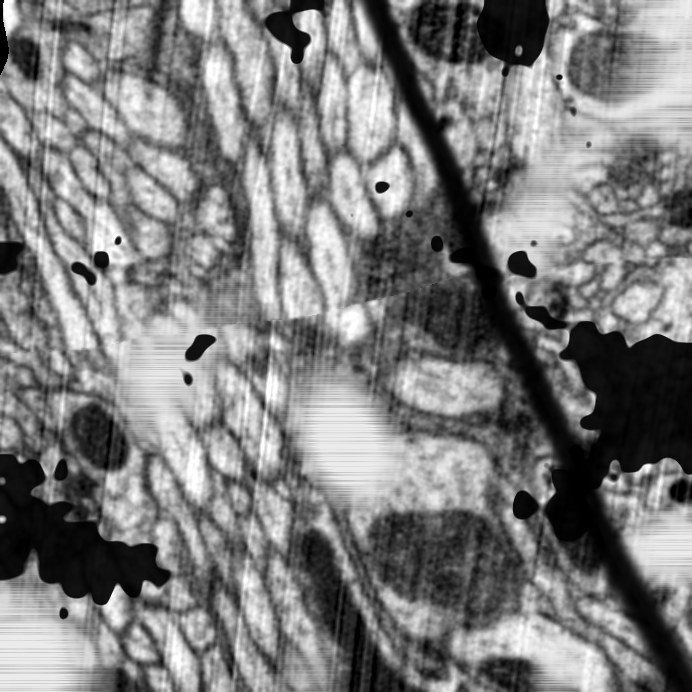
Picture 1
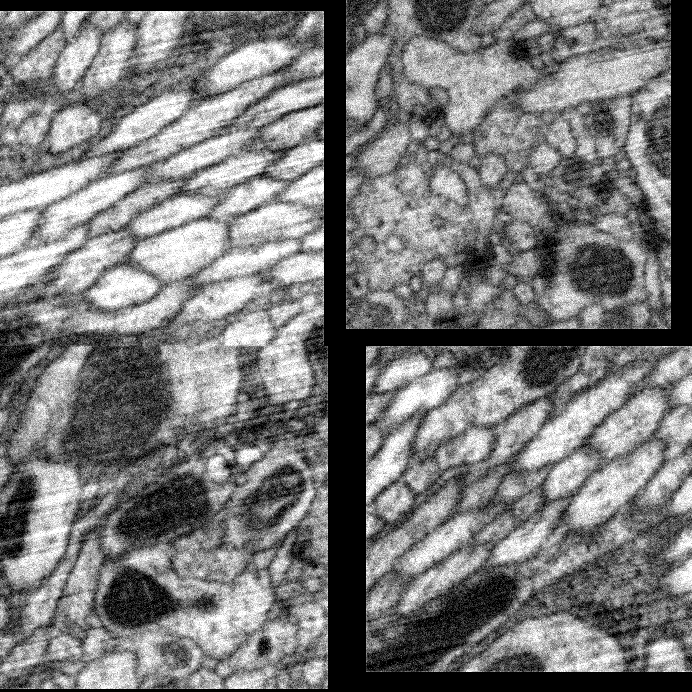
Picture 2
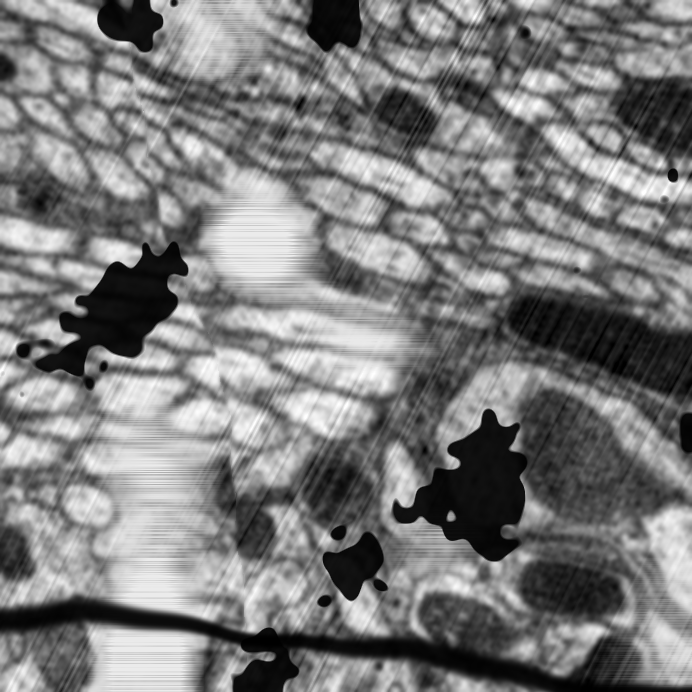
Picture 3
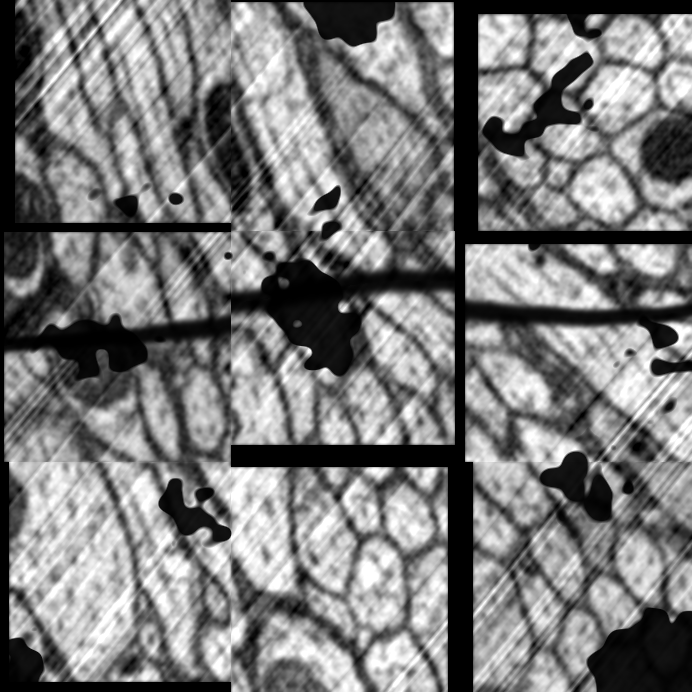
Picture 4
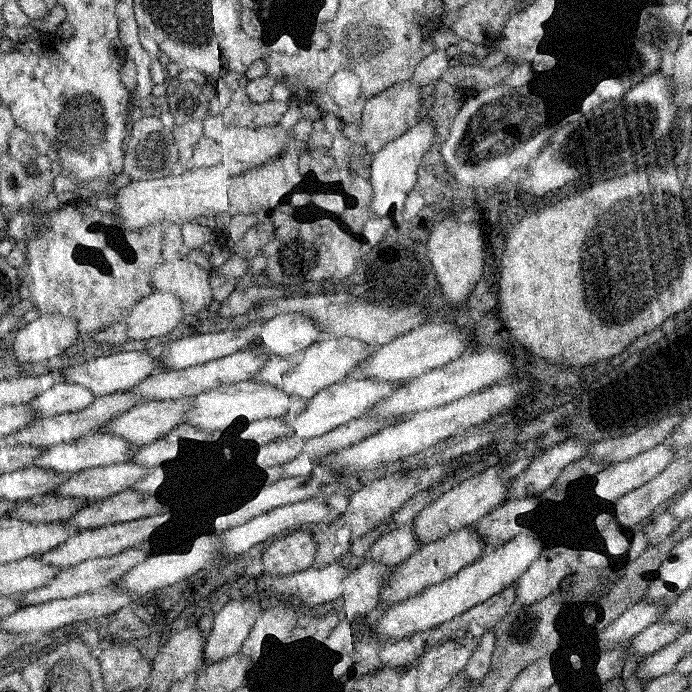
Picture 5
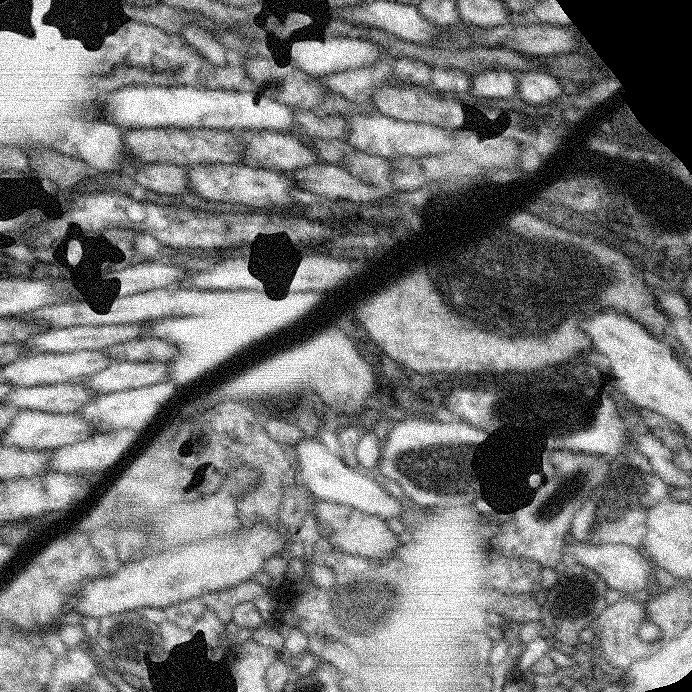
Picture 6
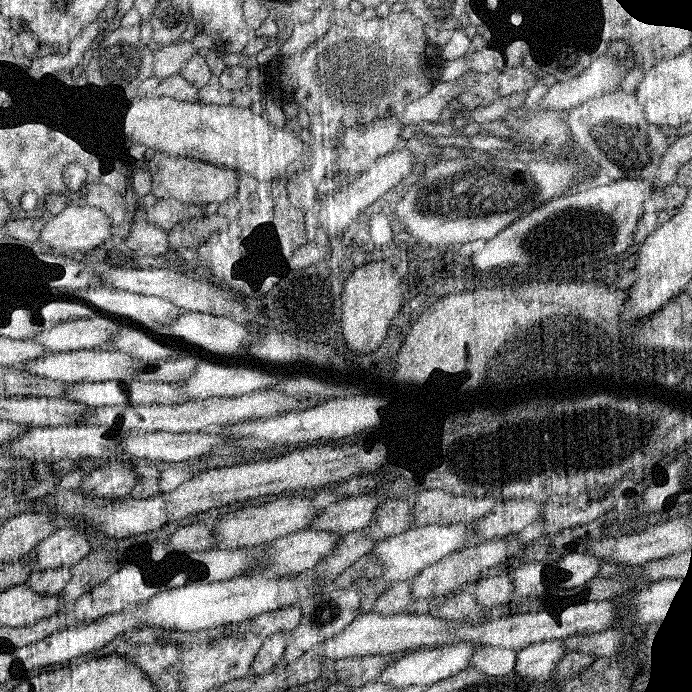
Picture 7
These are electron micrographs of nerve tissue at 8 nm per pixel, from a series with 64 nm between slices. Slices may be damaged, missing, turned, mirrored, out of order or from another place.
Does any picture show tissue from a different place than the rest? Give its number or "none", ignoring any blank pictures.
4

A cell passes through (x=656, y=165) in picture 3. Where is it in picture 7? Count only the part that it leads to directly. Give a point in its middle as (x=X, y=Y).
(x=537, y=663)

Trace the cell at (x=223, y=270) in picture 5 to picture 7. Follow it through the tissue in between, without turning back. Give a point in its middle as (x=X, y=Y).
(x=167, y=214)

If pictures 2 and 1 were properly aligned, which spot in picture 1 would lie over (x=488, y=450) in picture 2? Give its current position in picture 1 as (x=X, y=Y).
(x=171, y=518)

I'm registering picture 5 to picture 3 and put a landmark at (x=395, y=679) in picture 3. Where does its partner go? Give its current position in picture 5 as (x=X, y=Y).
(x=396, y=41)

